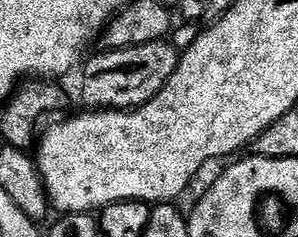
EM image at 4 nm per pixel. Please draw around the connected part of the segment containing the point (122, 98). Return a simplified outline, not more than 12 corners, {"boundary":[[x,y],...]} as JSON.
{"boundary":[[170,43],[83,63],[85,107],[135,110],[158,96],[181,55]]}

